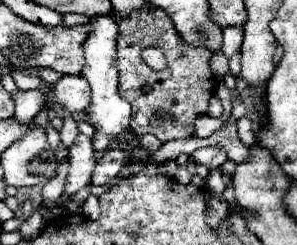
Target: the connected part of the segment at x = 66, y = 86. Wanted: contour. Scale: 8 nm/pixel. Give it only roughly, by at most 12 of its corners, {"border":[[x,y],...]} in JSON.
{"border":[[81,75],[53,83],[53,101],[71,113],[89,105],[91,89]]}

